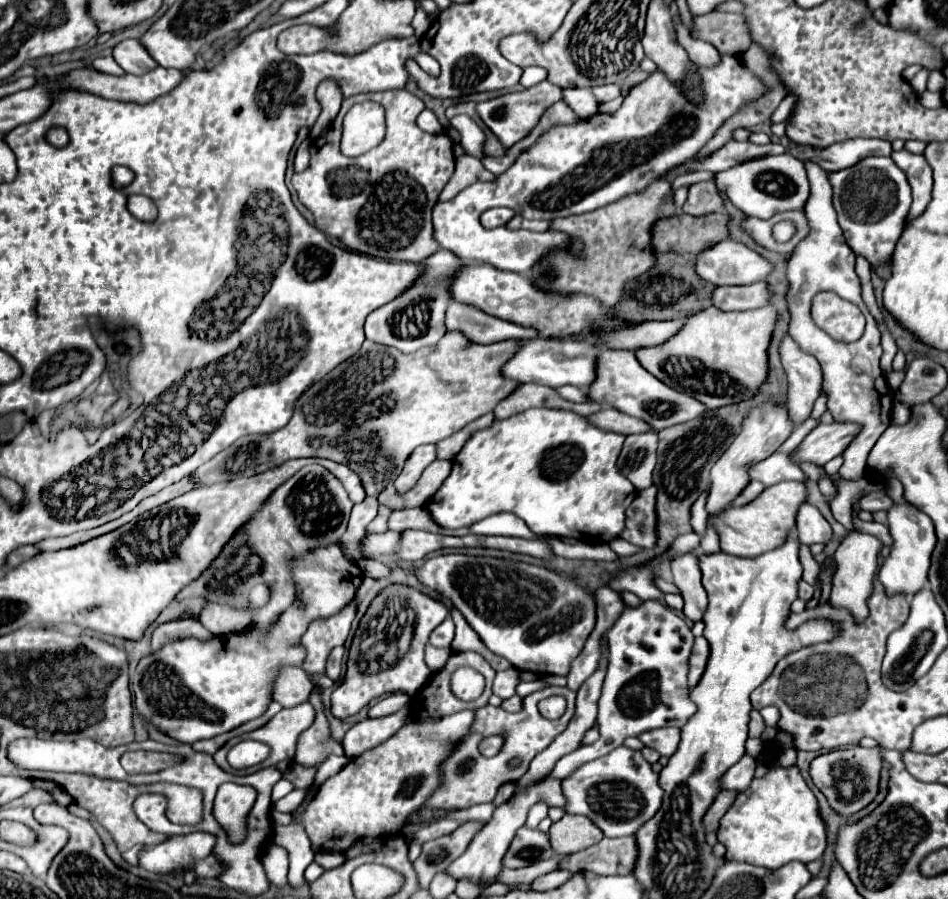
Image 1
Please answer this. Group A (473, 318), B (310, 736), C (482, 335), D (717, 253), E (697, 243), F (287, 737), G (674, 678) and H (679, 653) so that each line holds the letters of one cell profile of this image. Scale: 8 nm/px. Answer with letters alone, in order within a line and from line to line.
A C
B
D
E
F
G H

